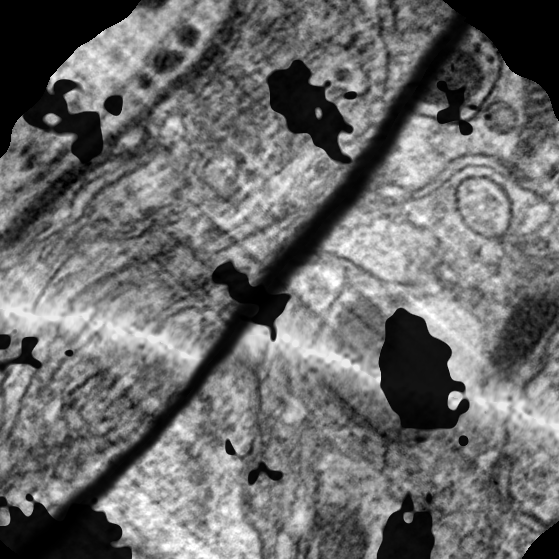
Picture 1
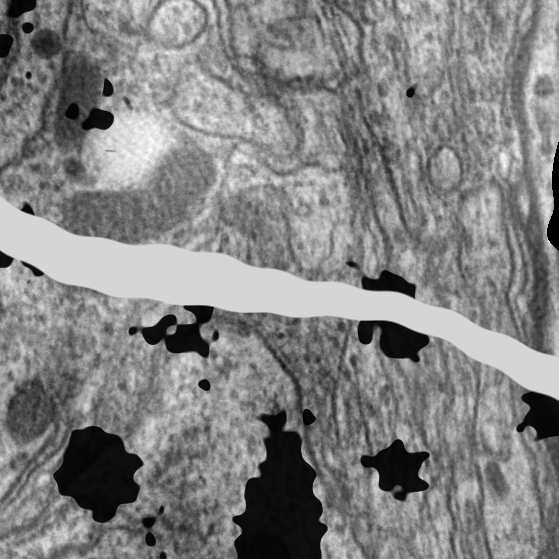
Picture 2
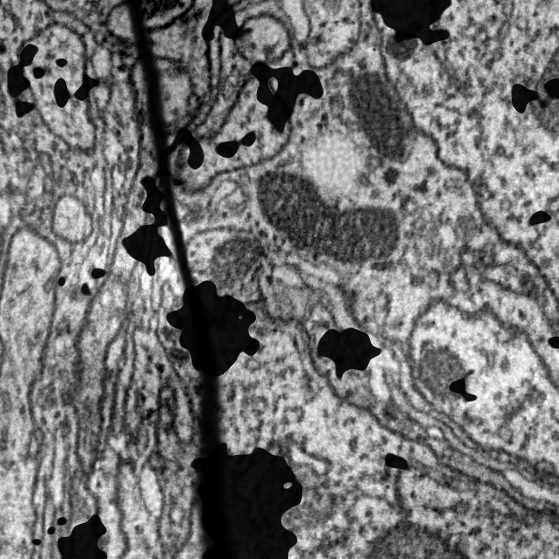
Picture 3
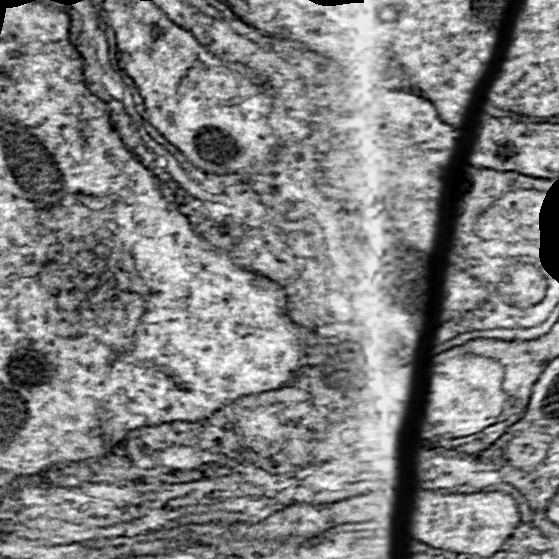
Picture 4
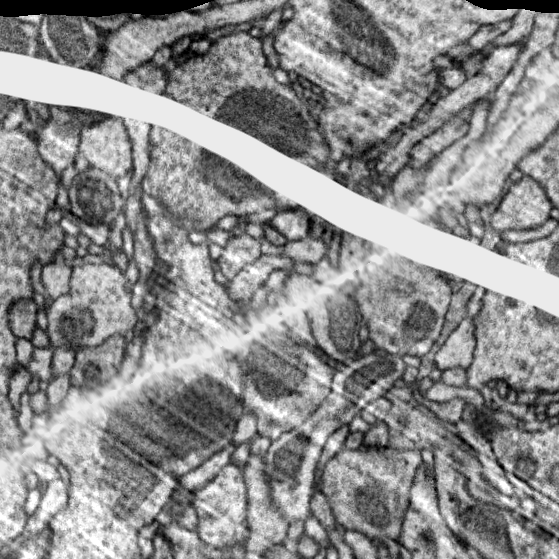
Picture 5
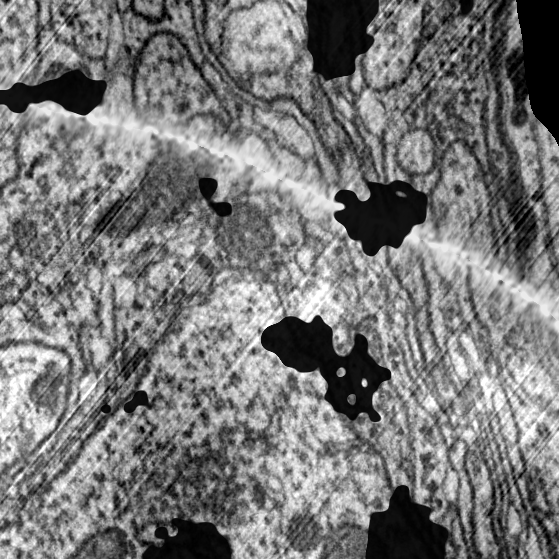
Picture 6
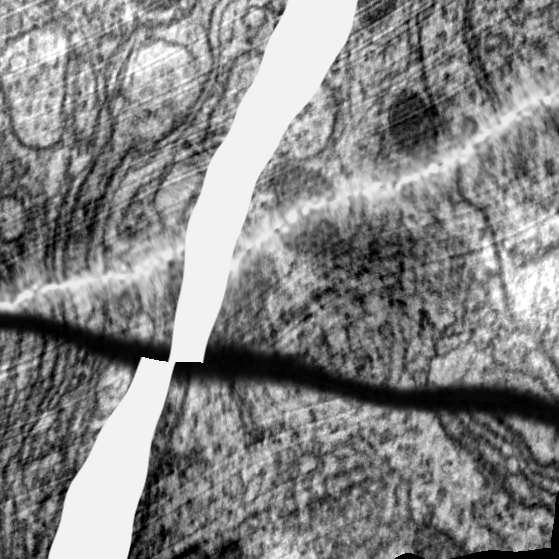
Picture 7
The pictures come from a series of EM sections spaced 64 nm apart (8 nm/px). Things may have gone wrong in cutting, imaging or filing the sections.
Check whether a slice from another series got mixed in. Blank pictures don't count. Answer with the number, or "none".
5

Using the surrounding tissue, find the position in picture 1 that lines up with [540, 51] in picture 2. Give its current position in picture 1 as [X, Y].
[213, 11]

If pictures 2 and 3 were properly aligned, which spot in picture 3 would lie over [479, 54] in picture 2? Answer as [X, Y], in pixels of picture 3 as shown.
[3, 106]

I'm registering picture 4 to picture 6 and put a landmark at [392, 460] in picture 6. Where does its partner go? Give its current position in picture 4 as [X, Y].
[92, 473]

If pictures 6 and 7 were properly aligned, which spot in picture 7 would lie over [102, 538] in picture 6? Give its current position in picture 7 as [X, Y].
[426, 529]

